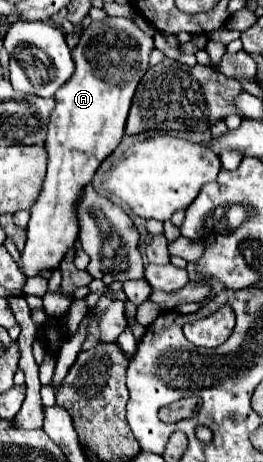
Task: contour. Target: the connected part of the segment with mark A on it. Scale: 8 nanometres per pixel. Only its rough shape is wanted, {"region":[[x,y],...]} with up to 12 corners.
{"region":[[92,22],[54,96],[48,172],[16,262],[56,270],[74,196],[120,144],[154,36]]}

